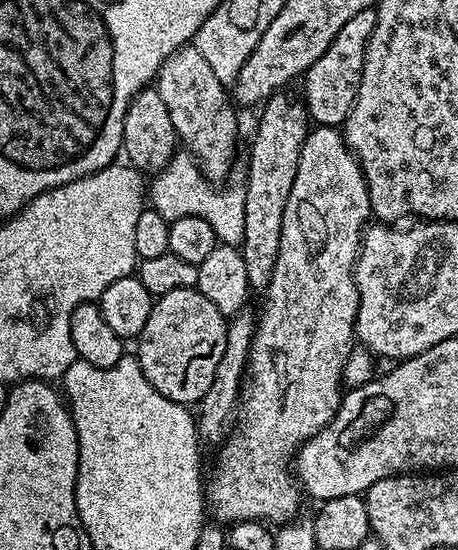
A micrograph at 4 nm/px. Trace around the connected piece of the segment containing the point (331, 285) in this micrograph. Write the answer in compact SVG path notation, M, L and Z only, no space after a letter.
M314 127L303 142L303 150L299 150L299 170L295 170L295 182L291 185L291 198L287 198L287 210L283 210L283 234L279 238L279 258L275 258L275 270L271 274L271 282L265 287L263 299L265 305L255 320L253 341L249 346L247 363L247 382L242 383L239 391L239 403L235 413L235 427L231 435L220 445L221 453L217 456L217 469L213 472L213 481L204 485L207 512L214 521L230 526L244 520L258 520L269 526L284 526L298 515L301 508L303 489L291 465L295 460L297 449L301 448L323 426L331 422L331 418L339 410L343 395L341 375L347 366L347 358L353 353L357 334L357 311L359 310L359 290L355 282L355 266L357 255L361 252L361 238L370 223L371 209L369 206L369 191L365 185L365 173L361 171L353 151L345 145L344 135L337 128Z

